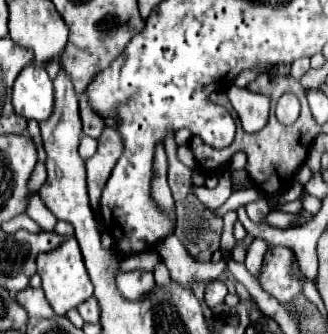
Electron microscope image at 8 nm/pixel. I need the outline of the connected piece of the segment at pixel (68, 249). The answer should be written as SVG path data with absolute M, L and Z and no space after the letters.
M73 236L65 238L65 242L61 246L57 246L55 250L43 252L37 256L37 274L41 276L41 282L43 282L41 288L45 292L45 298L49 300L51 308L57 314L67 314L69 310L77 308L79 304L83 304L85 300L89 300L93 296L93 284L85 270L79 244Z

